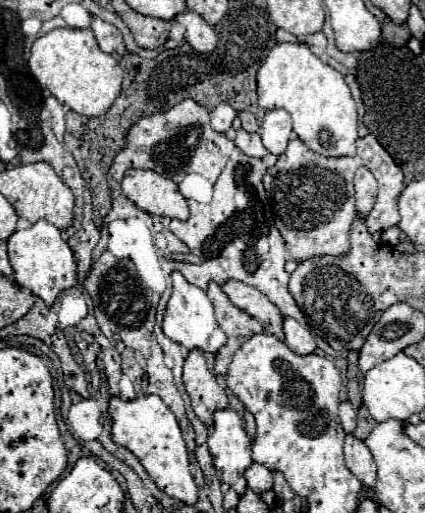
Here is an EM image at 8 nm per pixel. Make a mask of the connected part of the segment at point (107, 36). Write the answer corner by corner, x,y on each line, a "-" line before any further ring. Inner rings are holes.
92,16
92,24
90,26
94,30
94,36
98,40
100,50
104,50
108,54
114,52
114,50
120,50
122,56
126,54
126,48
122,44
122,34
120,34
120,30
116,26
112,26
112,24
96,18
96,16

